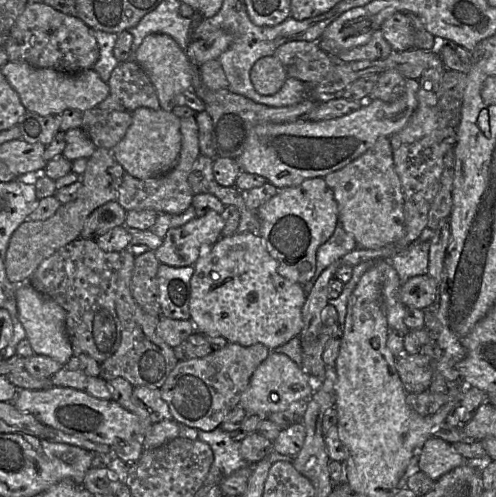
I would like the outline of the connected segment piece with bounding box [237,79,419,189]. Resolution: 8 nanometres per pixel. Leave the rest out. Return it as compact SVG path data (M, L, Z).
M406 79L403 95L394 102L368 99L358 110L335 119L256 125L237 158L241 171L263 176L278 189L325 177L357 159L380 137L391 137L403 129L418 106L418 90L418 80Z

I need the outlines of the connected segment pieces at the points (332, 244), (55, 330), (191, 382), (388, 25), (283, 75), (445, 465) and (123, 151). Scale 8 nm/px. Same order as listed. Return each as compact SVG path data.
M338 222L332 236L323 243L317 251L316 271L312 279L302 285L308 294L321 273L336 260L357 248L354 237L347 233L340 222Z
M23 282L16 290L18 318L26 331L34 354L48 356L65 366L74 355L66 330L66 312L52 299L40 294L28 282Z
M229 343L202 358L178 361L160 388L173 420L178 424L203 431L220 427L224 417L235 408L257 367L271 350L257 343L248 347Z
M394 13L382 23L380 31L394 51L414 48L414 30L409 14Z
M274 56L258 59L250 71L250 78L255 90L261 95L274 95L288 78L287 68Z
M437 436L425 441L417 452L417 459L419 469L434 481L467 462L450 443Z
M140 107L132 112L132 124L112 154L131 176L147 179L170 171L178 162L181 151L180 118L171 110Z

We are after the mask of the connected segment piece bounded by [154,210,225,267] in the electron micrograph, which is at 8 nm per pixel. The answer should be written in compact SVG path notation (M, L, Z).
M209 210L180 227L170 228L163 243L154 251L157 260L173 267L194 265L202 253L222 236L224 225L223 216Z

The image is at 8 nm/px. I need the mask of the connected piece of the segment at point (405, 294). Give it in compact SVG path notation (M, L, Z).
M430 275L410 278L400 287L400 300L406 307L426 310L438 300L439 283Z

